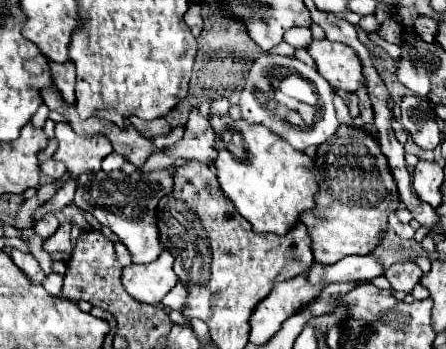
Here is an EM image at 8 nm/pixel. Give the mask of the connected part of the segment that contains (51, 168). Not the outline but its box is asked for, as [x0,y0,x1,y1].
[41,159,67,179]

